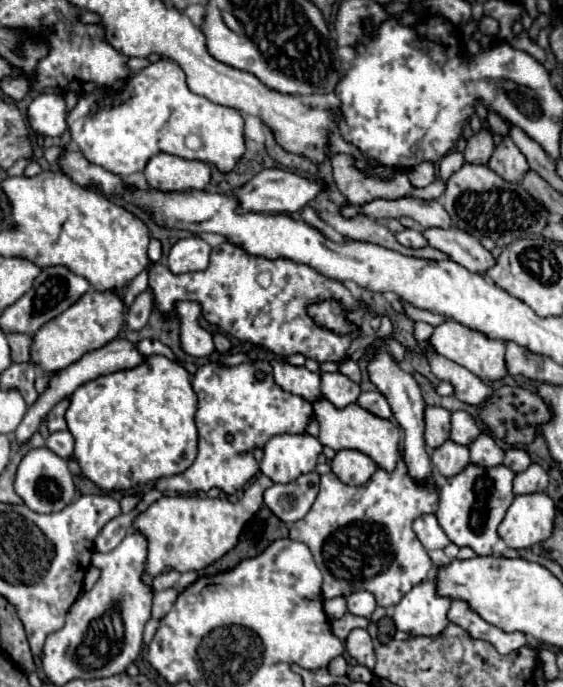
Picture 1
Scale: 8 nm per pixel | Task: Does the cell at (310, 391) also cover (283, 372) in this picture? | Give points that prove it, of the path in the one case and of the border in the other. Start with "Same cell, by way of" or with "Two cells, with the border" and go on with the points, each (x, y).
Same cell, by way of (297, 382)

